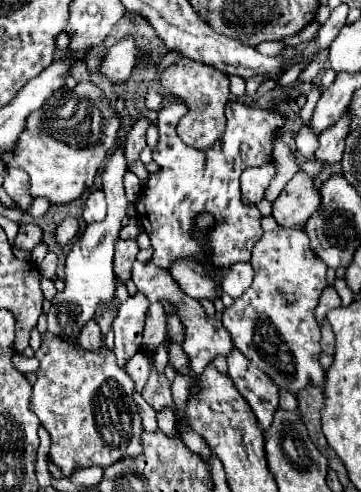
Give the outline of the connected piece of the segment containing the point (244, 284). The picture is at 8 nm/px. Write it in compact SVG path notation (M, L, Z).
M237 262L227 270L227 276L221 282L221 288L225 294L229 294L231 298L237 298L245 292L245 288L249 288L253 280L253 268L249 262Z

